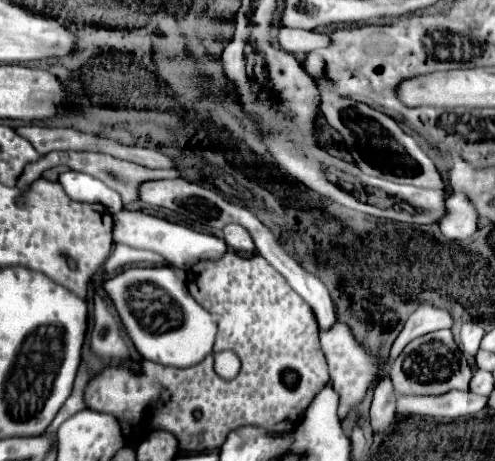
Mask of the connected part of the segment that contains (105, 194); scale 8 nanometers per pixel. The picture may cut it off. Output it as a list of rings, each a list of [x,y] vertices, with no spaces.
[[[68,171],[68,173],[62,173],[58,181],[64,187],[66,195],[74,201],[102,203],[108,207],[110,213],[118,213],[122,209],[120,195],[114,189],[110,189],[108,185],[104,185],[102,181],[94,179],[92,175]]]

